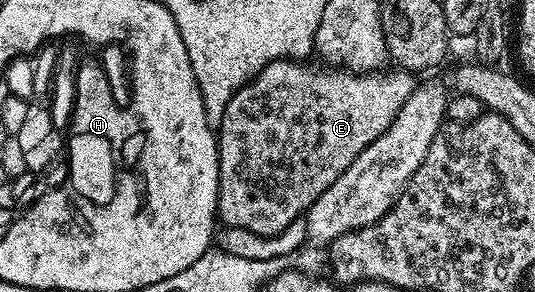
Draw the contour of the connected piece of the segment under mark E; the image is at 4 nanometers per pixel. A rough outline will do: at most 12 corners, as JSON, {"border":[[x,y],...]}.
{"border":[[277,59],[216,125],[218,214],[281,235],[416,86]]}

